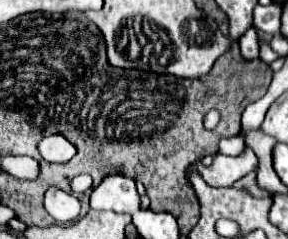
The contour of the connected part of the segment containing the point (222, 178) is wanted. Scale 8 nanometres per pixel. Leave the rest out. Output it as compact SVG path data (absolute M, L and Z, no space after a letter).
M246 145L244 151L236 157L232 155L216 155L214 163L210 167L204 167L200 161L195 161L186 169L186 178L189 180L189 173L196 169L202 173L204 181L214 187L232 187L234 181L242 179L244 175L256 171L258 157L256 153Z

